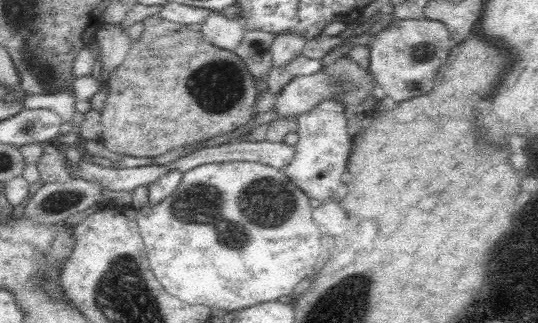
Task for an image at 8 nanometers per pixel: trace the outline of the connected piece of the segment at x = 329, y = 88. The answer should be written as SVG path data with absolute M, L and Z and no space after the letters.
M338 59L334 65L330 65L324 73L314 73L314 75L306 75L306 77L294 77L290 79L280 93L276 95L276 103L274 103L274 121L298 121L302 115L306 115L308 111L312 111L320 101L326 99L338 99L342 103L346 103L348 107L358 107L362 101L366 101L366 97L370 97L372 93L372 85L370 85L372 73L362 71L352 59Z

